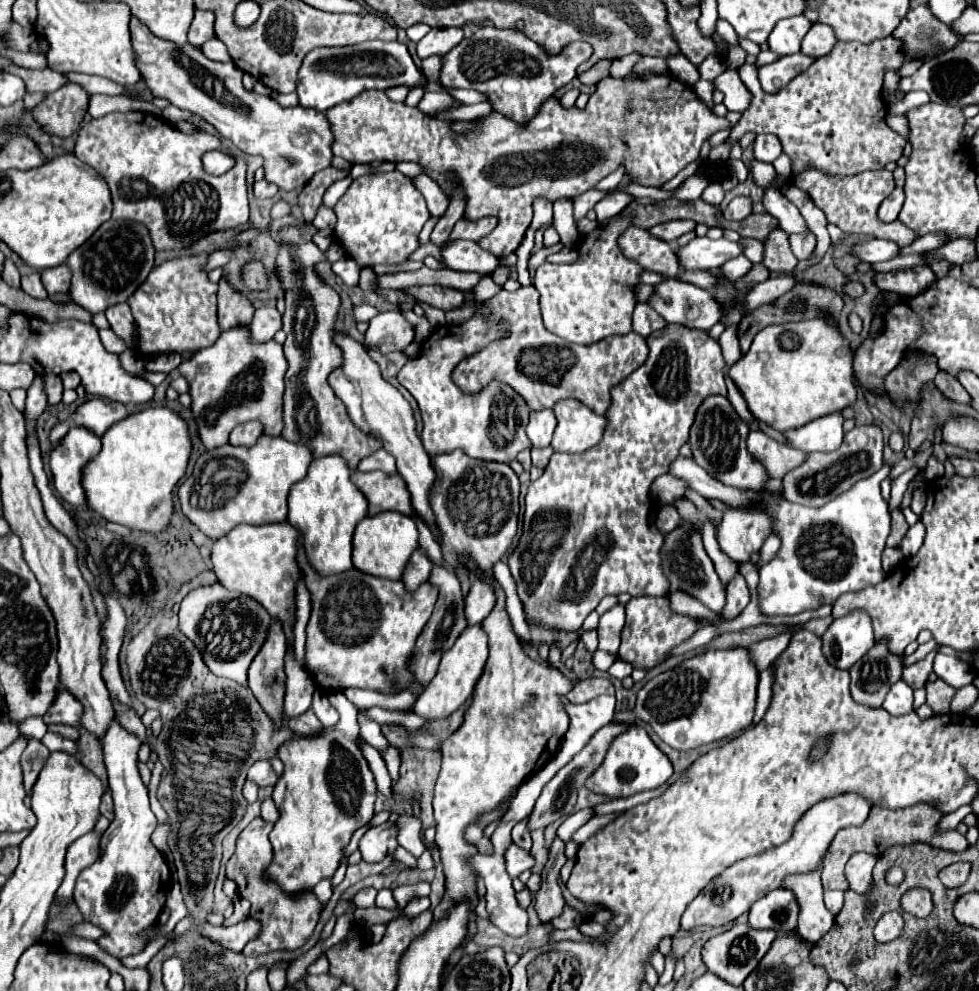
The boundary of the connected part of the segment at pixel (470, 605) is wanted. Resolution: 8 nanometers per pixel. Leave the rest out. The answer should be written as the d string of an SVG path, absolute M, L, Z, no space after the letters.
M475 580L471 590L465 598L465 612L467 612L467 626L481 624L481 620L493 610L495 606L495 592L489 584Z

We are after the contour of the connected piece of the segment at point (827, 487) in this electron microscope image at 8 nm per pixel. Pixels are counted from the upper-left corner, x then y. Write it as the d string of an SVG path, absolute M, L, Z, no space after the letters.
M855 426L851 432L845 434L841 448L835 452L823 454L813 452L807 460L783 476L781 494L785 500L803 504L803 506L823 506L837 498L841 492L847 492L855 482L869 478L879 470L883 464L883 434L879 426Z

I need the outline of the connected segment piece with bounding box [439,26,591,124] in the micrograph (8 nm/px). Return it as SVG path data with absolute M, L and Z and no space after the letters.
M481 26L471 38L461 40L441 60L439 82L449 88L471 88L487 96L493 112L511 118L513 122L527 124L543 102L559 88L577 76L577 66L589 60L591 46L587 42L571 42L561 54L551 56L533 40L517 30L497 30L495 26Z

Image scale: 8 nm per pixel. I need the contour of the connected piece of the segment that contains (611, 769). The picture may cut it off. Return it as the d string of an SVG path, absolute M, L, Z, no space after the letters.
M631 726L627 732L623 732L613 740L605 756L605 762L587 780L585 786L597 794L605 794L611 798L625 798L661 786L671 774L673 774L673 766L669 758L653 744L649 734L641 726Z

